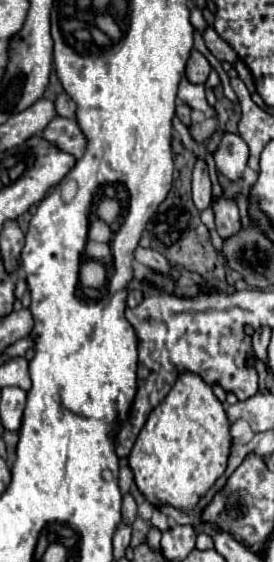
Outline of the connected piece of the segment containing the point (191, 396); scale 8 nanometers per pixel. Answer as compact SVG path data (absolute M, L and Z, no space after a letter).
M183 372L177 378L175 386L169 390L167 398L149 414L129 454L129 466L135 474L139 490L153 506L157 506L159 502L161 504L167 502L179 510L191 510L199 502L199 498L215 484L215 480L225 472L229 454L231 454L231 434L223 404L217 400L211 386L207 386L207 382L199 378L199 374Z

